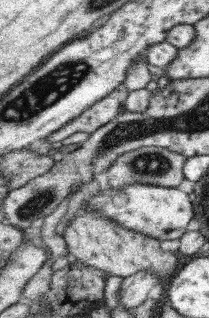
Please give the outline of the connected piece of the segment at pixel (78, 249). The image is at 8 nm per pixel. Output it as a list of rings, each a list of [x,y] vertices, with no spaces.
[[[80,209],[67,224],[65,241],[71,258],[121,278],[132,277],[138,271],[155,271],[162,283],[167,284],[167,277],[171,277],[179,265],[175,252],[163,251],[157,238],[127,228],[101,212],[85,212]]]

